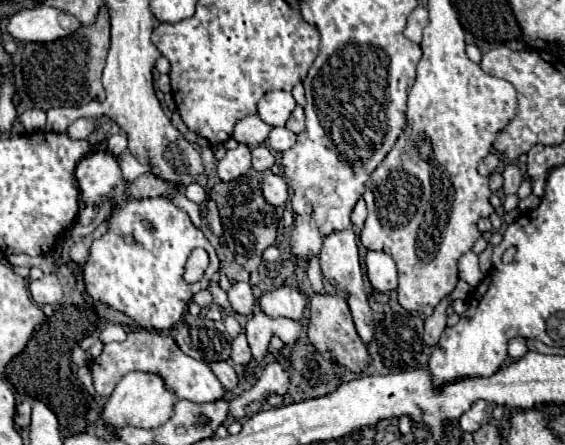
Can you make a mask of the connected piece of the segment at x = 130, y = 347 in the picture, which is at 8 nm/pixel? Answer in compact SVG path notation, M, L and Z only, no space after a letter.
M140 328L140 330L130 332L126 342L106 344L102 354L98 358L90 360L88 368L92 372L96 392L100 396L106 396L106 398L114 392L120 378L126 376L128 372L134 372L134 370L154 372L154 374L164 376L166 384L178 394L178 398L190 400L190 402L196 402L196 404L216 402L216 400L222 400L226 396L224 386L220 384L220 380L216 378L216 374L212 372L212 368L204 360L194 360L194 358L186 356L168 334L162 334L162 332L156 332L156 330Z

